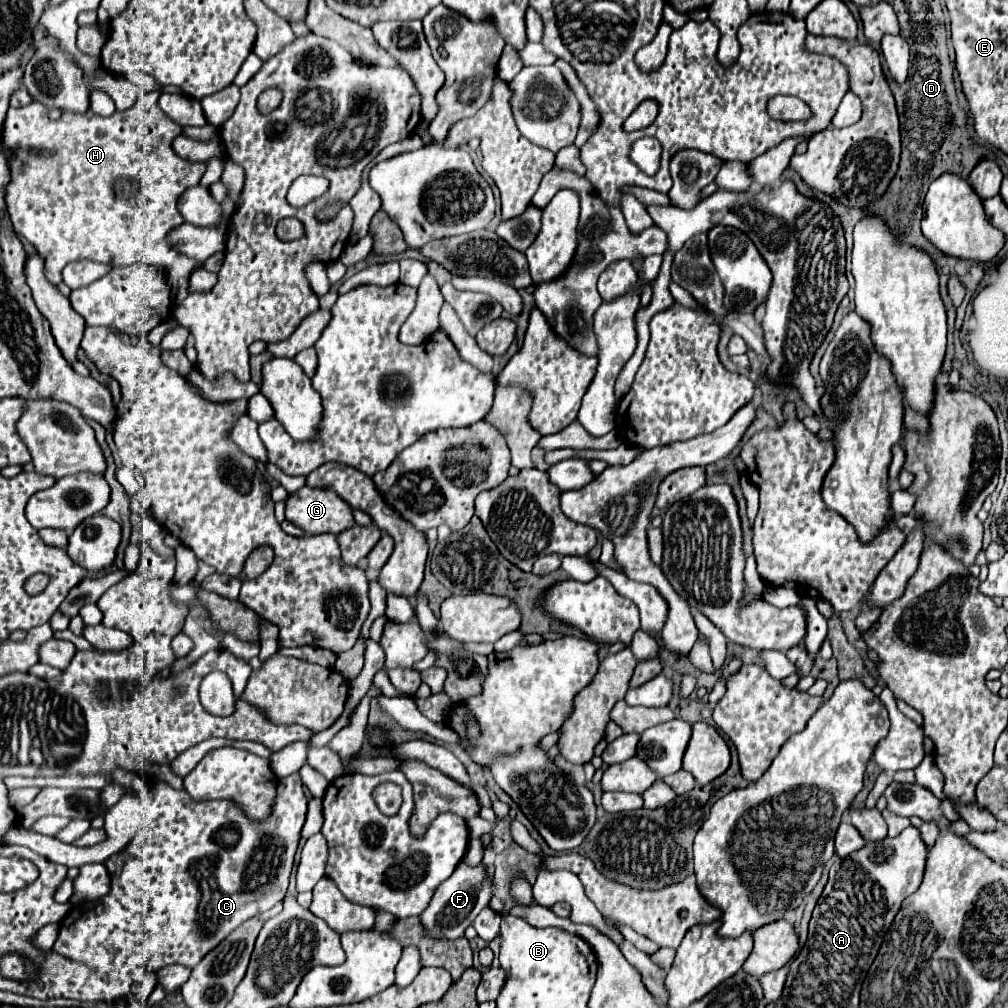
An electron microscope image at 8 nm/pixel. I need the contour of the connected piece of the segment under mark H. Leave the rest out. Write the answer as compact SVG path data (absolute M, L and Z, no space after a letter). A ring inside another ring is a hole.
M151 92L151 102L147 100L147 96L143 96L143 98L137 100L137 104L135 104L133 108L129 108L129 112L115 112L113 116L107 116L107 118L97 116L97 114L93 114L93 112L85 112L85 114L63 114L59 120L49 120L49 118L47 118L47 108L45 108L43 104L37 104L37 102L31 102L31 104L27 104L27 106L23 106L23 108L9 108L9 110L7 110L5 128L3 128L3 142L5 142L7 146L17 148L19 152L25 152L27 148L41 148L41 150L51 150L51 152L53 152L51 156L33 156L33 158L27 158L27 154L21 154L21 160L17 160L17 162L11 164L11 184L7 186L7 196L5 196L7 212L9 212L9 216L11 216L11 222L13 222L15 232L21 234L23 238L27 238L27 240L35 246L37 254L45 260L45 270L43 270L43 274L45 274L45 278L47 278L51 284L59 284L59 282L61 282L61 270L65 268L65 264L75 262L75 260L95 260L95 262L99 262L99 264L107 264L107 266L113 266L113 268L115 268L115 266L131 266L131 264L153 264L153 266L159 266L161 270L165 270L165 278L167 278L167 282L169 282L169 292L171 292L173 306L181 304L181 302L191 294L191 290L189 290L189 276L191 276L195 264L193 264L193 260L189 260L189 258L181 256L179 252L175 252L173 248L169 248L165 236L167 236L169 228L173 228L173 226L177 226L177 224L183 222L183 218L181 218L181 214L179 214L179 210L177 210L177 198L179 198L187 188L199 184L199 180L201 180L201 176L203 176L203 172L205 172L205 164L203 164L203 162L185 160L185 158L181 158L181 156L177 156L177 154L173 152L171 142L173 142L175 136L181 134L181 126L175 124L169 116L165 116L165 114L157 108L157 96L159 96L159 92ZM119 178L133 178L133 180L137 180L137 182L139 182L139 194L135 194L133 198L127 198L127 200L117 198L117 196L113 194L113 186L115 186L115 180L119 180Z

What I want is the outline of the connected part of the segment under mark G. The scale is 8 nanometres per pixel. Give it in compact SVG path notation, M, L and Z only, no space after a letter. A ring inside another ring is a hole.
M309 486L287 498L285 516L307 534L339 534L355 524L351 506L333 490Z

